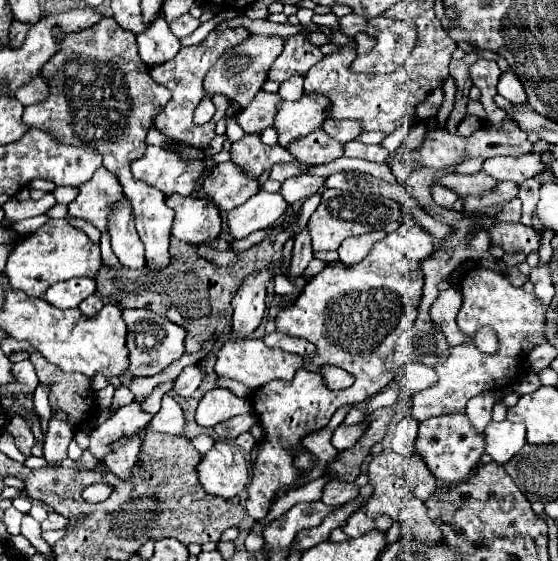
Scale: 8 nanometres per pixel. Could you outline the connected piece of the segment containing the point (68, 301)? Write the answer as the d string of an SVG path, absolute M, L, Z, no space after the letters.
M73 278L61 284L53 284L45 292L45 300L57 308L77 308L85 296L93 294L95 280L93 278Z

